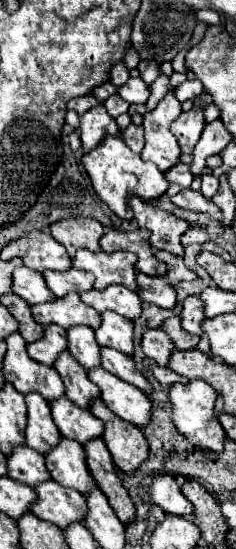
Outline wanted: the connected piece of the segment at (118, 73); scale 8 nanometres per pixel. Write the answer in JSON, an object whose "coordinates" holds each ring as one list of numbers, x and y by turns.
{"coordinates":[[118,62,118,64,112,68,112,84,114,84,114,86,122,86,128,78,130,78,130,74,128,74,126,66,124,66,122,62]]}

